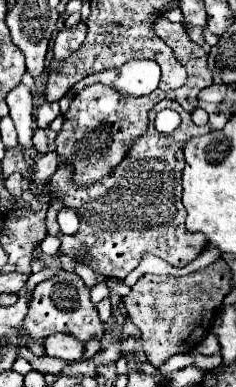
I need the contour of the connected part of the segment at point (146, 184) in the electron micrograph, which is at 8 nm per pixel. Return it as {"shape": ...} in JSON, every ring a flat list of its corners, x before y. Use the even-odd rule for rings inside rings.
{"shape":[[174,100,158,102,150,116,156,116,164,108,176,110,182,116,182,124,172,134,160,134,154,126,154,120,150,120,146,134,132,144,126,158,118,164,110,178,86,188,74,188,70,180,72,164,60,164,48,182,50,198,56,198,50,202,46,214,48,234,60,238,60,252,66,256,76,258,82,248,88,248,84,264,102,276,124,280,126,274,140,264,144,254,154,254,168,264,182,268,196,260,208,244,204,234,194,238,184,228,186,210,182,204,182,170,186,142,190,142,194,136,208,134,210,126,196,126,188,112,178,110,178,102],[62,206,76,208,78,212,80,230,74,236,60,232,56,214]]}

